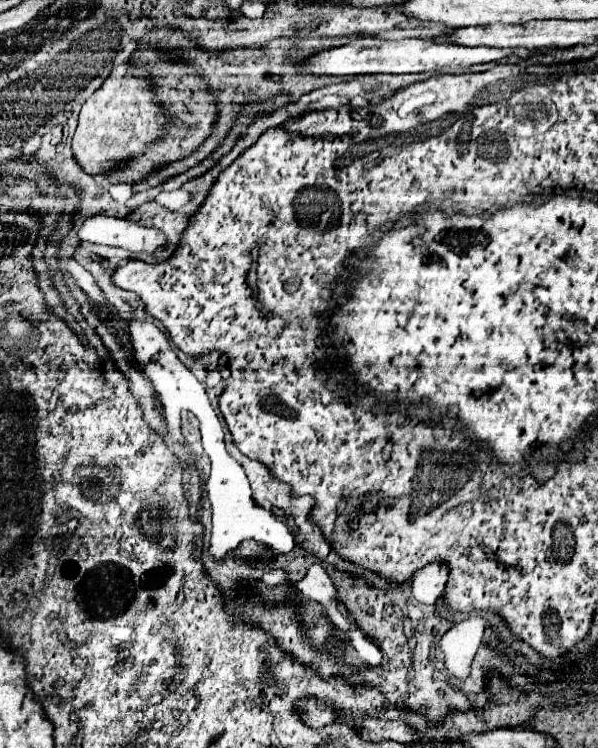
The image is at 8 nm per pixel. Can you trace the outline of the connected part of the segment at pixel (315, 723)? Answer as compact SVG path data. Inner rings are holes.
M302 697L294 703L294 707L300 713L300 719L304 721L304 725L312 729L326 727L340 719L340 711L334 707L332 701L326 701L326 699Z

